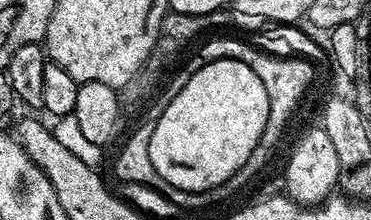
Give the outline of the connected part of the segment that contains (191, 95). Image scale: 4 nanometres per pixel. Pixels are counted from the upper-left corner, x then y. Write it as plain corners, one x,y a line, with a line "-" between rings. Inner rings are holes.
214,60
206,64
206,68
198,68
194,76
190,76
186,88
170,100
159,111
160,119
155,119
150,136
150,164
154,164
154,172
162,176
162,180
170,180
174,188
182,188
184,192
202,192
210,188
218,188
246,164
255,145
266,128
267,116
270,112
270,100
266,92
266,84
242,60

